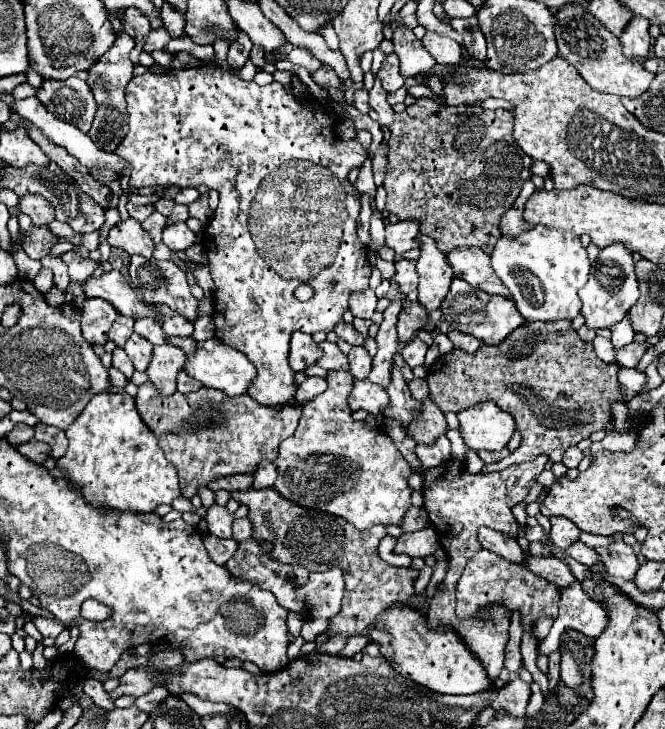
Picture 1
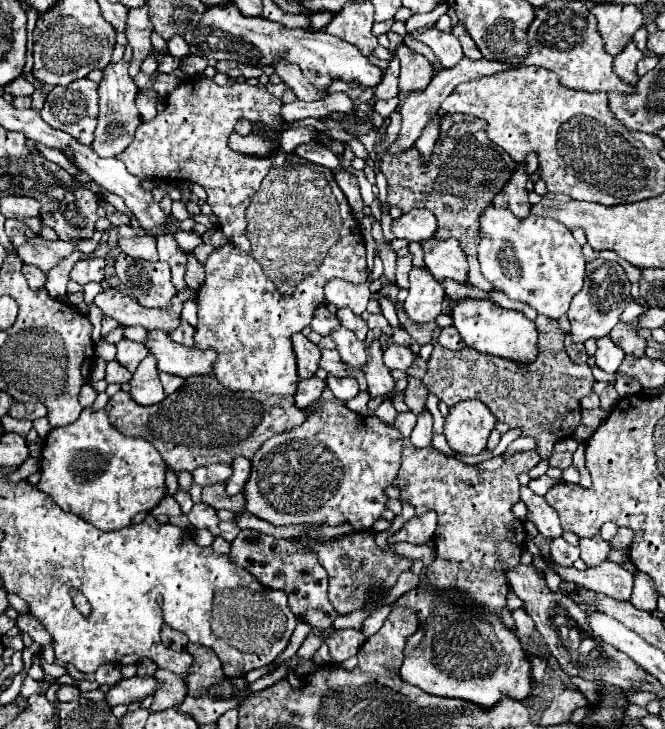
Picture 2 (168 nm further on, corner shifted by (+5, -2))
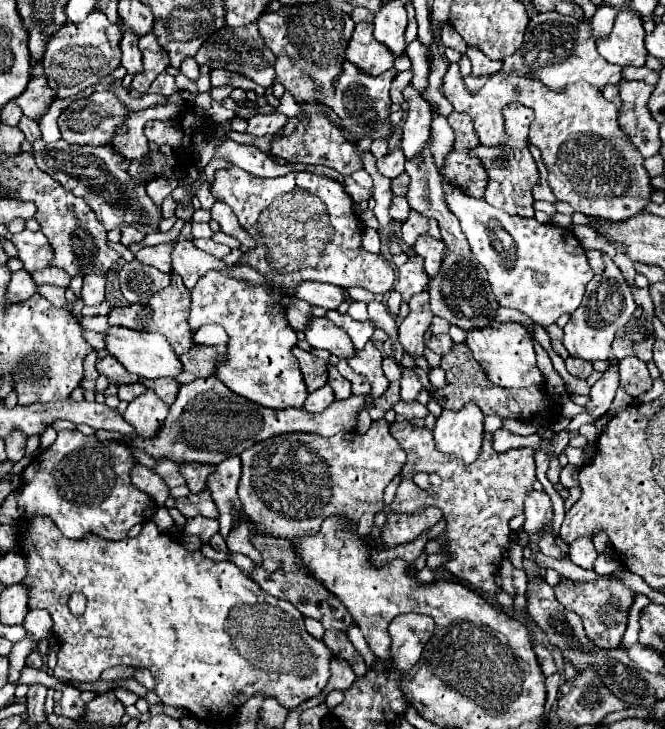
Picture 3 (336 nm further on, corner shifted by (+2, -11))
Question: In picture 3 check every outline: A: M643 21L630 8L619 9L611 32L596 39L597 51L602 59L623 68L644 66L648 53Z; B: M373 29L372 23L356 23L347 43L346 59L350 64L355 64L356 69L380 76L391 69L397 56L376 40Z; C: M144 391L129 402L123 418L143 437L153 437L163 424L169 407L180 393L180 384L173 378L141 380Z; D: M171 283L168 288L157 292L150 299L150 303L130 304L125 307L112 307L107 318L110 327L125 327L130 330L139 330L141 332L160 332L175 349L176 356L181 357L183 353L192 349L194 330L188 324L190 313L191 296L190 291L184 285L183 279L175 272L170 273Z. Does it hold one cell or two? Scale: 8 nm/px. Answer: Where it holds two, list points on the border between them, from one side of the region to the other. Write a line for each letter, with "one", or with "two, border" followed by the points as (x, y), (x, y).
A: one
B: one
C: two, border (145, 388), (150, 387), (160, 399), (169, 405)
D: one

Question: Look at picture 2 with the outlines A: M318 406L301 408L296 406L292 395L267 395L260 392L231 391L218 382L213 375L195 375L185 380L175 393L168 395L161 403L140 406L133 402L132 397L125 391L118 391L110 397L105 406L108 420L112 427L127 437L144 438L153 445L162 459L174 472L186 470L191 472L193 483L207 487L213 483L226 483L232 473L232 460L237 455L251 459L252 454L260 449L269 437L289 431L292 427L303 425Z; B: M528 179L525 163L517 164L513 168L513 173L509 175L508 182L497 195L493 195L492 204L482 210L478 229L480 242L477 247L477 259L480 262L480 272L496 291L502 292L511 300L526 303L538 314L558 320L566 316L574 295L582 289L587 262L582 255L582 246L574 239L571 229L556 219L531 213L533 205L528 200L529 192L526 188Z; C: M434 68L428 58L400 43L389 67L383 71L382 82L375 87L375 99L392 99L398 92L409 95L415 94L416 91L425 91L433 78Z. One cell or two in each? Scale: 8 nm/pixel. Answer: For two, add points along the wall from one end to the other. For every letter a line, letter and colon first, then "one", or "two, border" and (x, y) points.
A: two, border (230, 466), (225, 462), (213, 462), (200, 465), (191, 472)
B: two, border (492, 205), (508, 208), (520, 217), (528, 215), (530, 211)
C: two, border (395, 56), (400, 65), (397, 76), (397, 89), (399, 91)

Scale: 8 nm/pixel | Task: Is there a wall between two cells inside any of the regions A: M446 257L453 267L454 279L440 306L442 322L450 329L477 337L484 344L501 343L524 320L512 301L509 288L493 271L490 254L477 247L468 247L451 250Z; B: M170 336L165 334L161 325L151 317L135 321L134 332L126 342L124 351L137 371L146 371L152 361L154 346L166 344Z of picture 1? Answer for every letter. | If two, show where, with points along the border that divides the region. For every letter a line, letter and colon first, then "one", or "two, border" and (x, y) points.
A: two, border (454, 277), (462, 277), (469, 284), (490, 294), (501, 294), (511, 299)
B: two, border (133, 332), (144, 336), (154, 345)

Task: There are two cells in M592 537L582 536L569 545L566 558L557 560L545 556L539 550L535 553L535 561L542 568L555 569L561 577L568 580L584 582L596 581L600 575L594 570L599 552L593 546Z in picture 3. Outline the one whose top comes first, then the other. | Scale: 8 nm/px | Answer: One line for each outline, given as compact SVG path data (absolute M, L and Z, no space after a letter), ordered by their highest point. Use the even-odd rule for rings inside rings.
M585 535L572 541L572 544L569 545L568 558L583 569L594 569L594 562L596 562L600 554L595 550L591 539L592 537Z
M539 550L535 553L535 561L542 568L552 568L555 569L561 577L568 578L568 580L584 582L584 581L596 581L600 575L592 568L583 569L577 566L568 558L562 558L557 560L556 558L551 558L545 556Z

